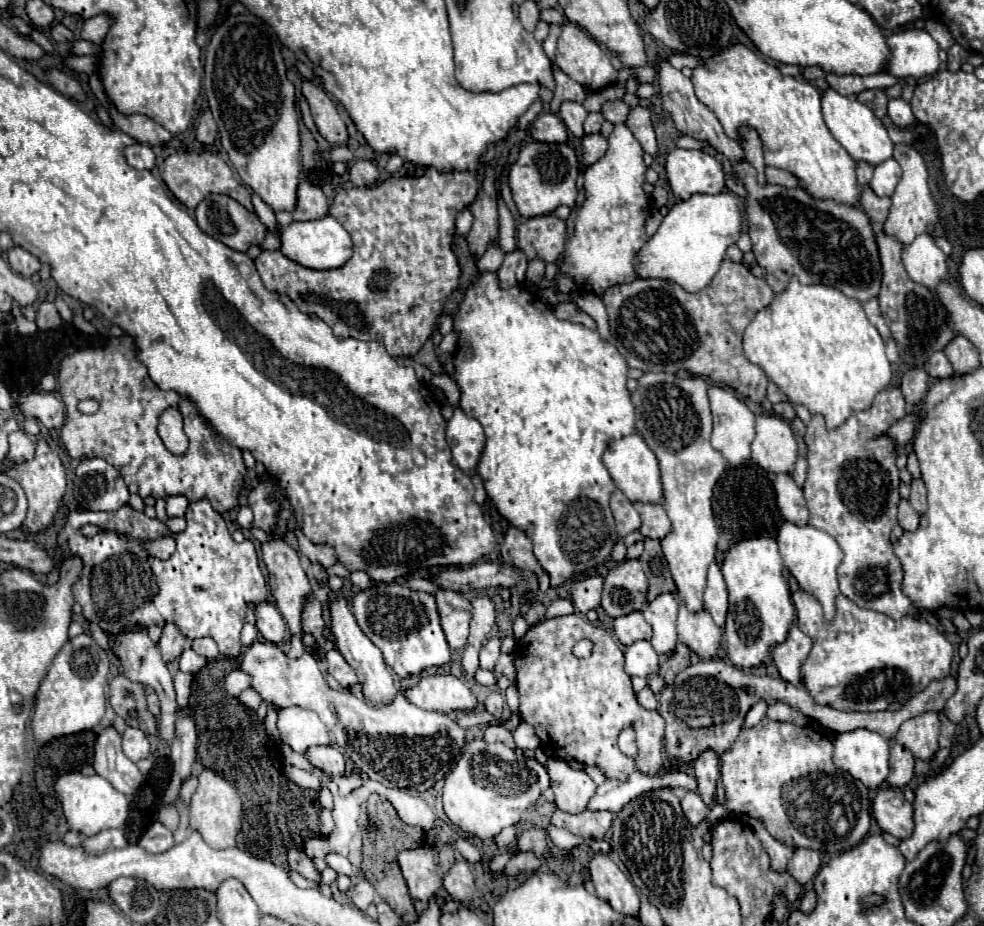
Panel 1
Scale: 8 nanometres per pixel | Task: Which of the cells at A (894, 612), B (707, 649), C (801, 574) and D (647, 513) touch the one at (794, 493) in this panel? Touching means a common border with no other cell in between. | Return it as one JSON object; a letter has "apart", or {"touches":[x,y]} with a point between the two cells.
{"A":{"touches":[806,506]},"B":"apart","C":{"touches":[795,523]},"D":"apart"}

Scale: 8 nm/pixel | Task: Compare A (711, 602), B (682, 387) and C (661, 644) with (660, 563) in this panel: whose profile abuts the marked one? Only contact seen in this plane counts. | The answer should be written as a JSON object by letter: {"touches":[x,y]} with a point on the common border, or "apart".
{"A":"apart","B":{"touches":[668,566]},"C":{"touches":[659,594]}}

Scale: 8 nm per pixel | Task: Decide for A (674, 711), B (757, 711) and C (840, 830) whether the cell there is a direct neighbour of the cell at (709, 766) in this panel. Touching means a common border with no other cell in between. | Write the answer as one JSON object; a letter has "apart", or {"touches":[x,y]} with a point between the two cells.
{"A":{"touches":[705,751]},"B":"apart","C":{"touches":[719,769]}}

